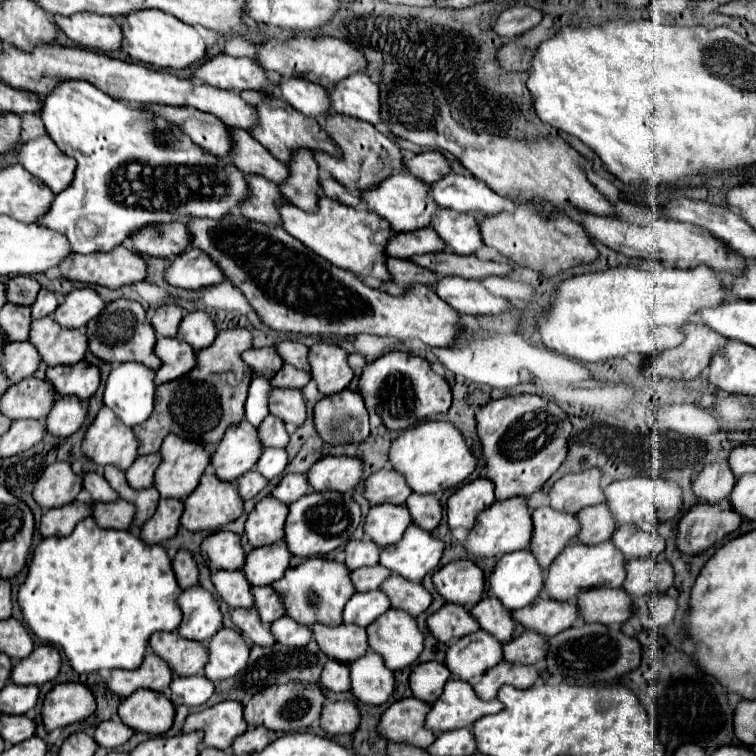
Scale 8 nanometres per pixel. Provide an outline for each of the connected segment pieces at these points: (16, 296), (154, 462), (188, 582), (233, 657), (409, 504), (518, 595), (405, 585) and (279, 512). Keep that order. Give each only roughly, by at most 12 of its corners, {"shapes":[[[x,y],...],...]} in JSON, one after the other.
{"shapes":[[[26,275],[6,281],[8,303],[32,305],[40,283]],[[160,455],[138,457],[126,471],[132,489],[154,483]],[[180,549],[172,569],[180,589],[198,583],[198,567],[188,551]],[[220,629],[208,643],[204,677],[222,681],[248,663],[236,629]],[[412,493],[406,499],[412,523],[432,531],[442,519],[434,495]],[[522,549],[498,559],[488,585],[508,611],[540,595],[544,571]],[[390,575],[380,591],[394,609],[418,617],[430,593],[416,581]],[[272,495],[246,519],[252,547],[284,537],[288,505]]]}

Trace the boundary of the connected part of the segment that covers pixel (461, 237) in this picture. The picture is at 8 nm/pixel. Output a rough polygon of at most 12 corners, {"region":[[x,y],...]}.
{"region":[[440,209],[432,227],[446,247],[472,255],[484,245],[478,217]]}

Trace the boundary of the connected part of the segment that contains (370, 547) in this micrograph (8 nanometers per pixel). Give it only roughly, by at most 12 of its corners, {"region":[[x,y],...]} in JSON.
{"region":[[370,539],[346,543],[350,571],[378,563],[380,547]]}

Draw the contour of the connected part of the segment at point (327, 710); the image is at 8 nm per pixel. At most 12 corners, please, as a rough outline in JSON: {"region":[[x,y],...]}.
{"region":[[352,701],[326,703],[320,727],[328,735],[358,729],[360,711]]}

